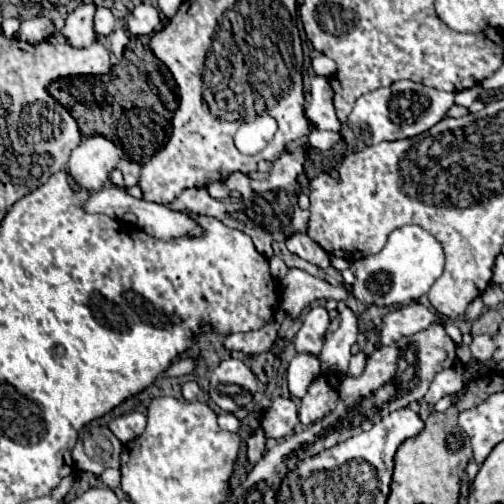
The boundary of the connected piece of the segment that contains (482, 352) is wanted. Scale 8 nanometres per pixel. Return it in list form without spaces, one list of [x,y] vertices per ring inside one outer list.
[[[478,335],[478,337],[474,337],[474,341],[470,343],[470,351],[472,351],[472,355],[474,355],[476,359],[486,361],[486,359],[490,359],[492,353],[494,353],[494,339],[488,337],[488,335]]]

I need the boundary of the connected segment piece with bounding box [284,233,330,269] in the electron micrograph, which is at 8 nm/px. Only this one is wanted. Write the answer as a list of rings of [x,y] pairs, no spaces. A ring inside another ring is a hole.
[[[292,233],[290,237],[286,237],[286,247],[288,251],[300,255],[302,259],[322,267],[322,269],[328,269],[330,267],[330,255],[320,249],[320,245],[316,245],[308,235],[302,235],[302,233]]]

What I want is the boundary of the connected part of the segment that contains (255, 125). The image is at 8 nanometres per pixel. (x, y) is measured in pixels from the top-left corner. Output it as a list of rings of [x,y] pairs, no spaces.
[[[260,115],[252,123],[244,123],[234,135],[234,145],[244,155],[260,153],[276,133],[276,121],[270,115]]]

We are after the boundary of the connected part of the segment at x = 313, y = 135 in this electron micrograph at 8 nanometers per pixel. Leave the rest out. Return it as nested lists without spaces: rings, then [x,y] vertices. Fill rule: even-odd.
[[[313,130],[308,135],[308,143],[320,151],[328,151],[334,143],[338,143],[342,139],[342,133],[332,133],[332,131]]]

